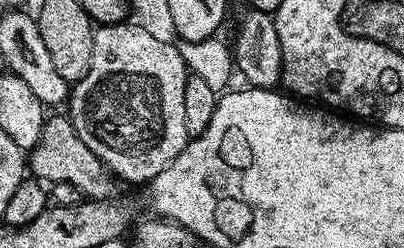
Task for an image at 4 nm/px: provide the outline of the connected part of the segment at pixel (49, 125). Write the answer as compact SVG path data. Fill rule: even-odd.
M54 112L49 115L40 132L40 140L28 154L28 170L33 177L46 184L59 182L72 184L82 193L86 200L110 200L115 197L116 179L110 169L76 136L76 128L72 128L69 117L65 113Z

